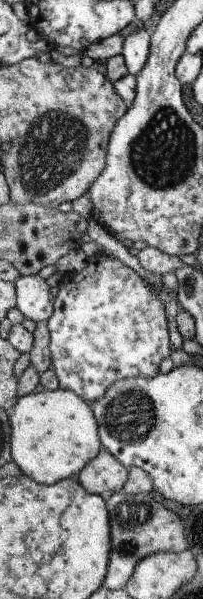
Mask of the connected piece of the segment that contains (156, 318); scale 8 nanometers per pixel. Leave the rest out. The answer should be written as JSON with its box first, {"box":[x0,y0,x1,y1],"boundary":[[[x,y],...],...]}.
{"box":[47,255,172,403],"boundary":[[[99,255],[89,260],[82,271],[66,274],[59,288],[53,313],[47,321],[52,368],[56,371],[59,388],[73,390],[89,403],[99,399],[114,381],[158,375],[159,364],[172,352],[165,307],[133,268],[112,256]]]}

